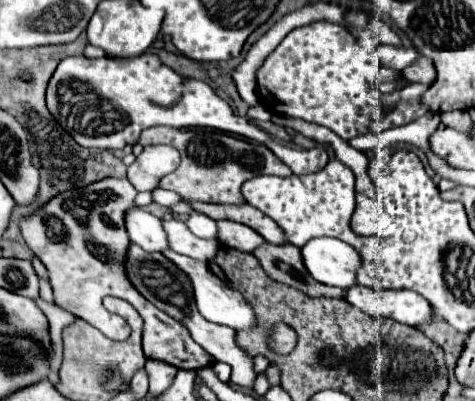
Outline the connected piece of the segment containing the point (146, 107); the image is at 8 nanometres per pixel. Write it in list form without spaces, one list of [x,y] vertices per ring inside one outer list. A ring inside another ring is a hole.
[[[142,54],[136,58],[86,58],[68,56],[64,58],[50,78],[46,90],[46,102],[56,122],[86,148],[124,148],[138,142],[142,130],[150,126],[172,126],[172,128],[216,128],[230,134],[256,140],[268,146],[294,174],[310,174],[320,170],[328,162],[324,146],[312,150],[294,150],[278,144],[264,130],[240,118],[232,108],[216,96],[216,92],[196,78],[184,78],[172,68],[164,66],[158,56]]]

